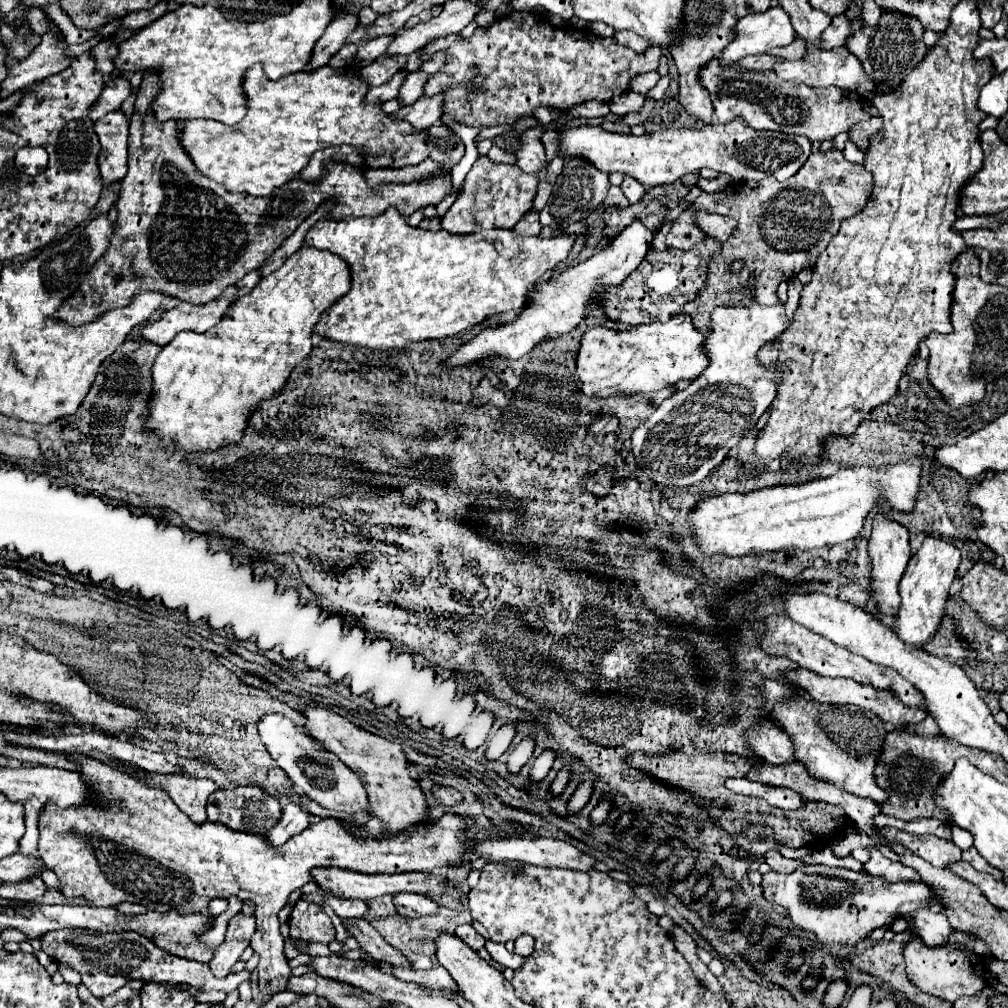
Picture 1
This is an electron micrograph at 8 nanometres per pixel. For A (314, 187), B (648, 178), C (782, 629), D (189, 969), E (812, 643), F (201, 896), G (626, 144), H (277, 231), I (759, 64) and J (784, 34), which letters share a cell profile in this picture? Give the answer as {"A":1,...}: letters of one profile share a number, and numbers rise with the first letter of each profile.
{"A":1,"B":2,"C":3,"D":4,"E":3,"F":5,"G":2,"H":1,"I":6,"J":7}

